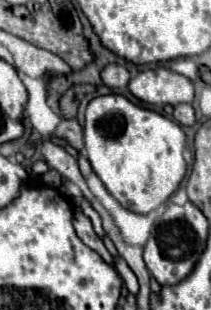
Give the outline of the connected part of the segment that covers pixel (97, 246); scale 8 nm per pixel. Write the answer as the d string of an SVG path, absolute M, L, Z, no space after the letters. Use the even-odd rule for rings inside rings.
M76 212L76 216L74 216L74 228L76 228L76 234L80 236L80 240L82 240L88 248L96 250L108 264L112 264L112 256L108 254L104 242L102 242L102 240L98 238L98 234L94 232L92 222L90 222L88 216L84 216L82 212Z

